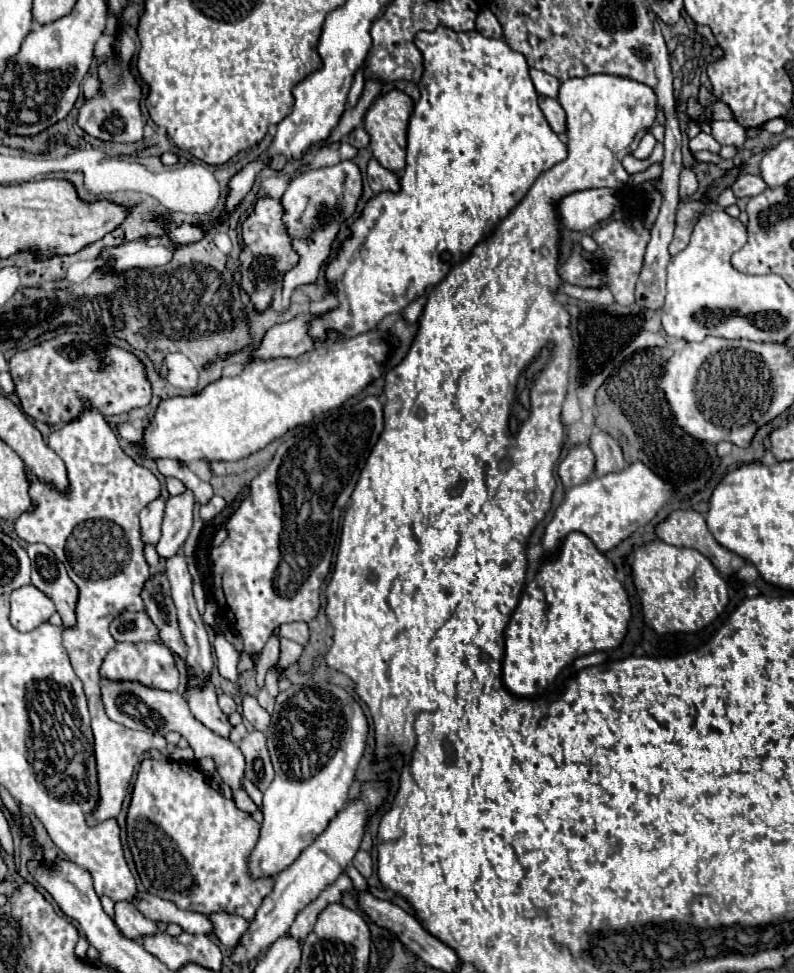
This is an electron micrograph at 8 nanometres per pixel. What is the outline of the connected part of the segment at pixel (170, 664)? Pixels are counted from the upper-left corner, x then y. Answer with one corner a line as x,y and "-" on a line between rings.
139,642
139,644
117,644
101,662
99,668
101,678
111,682
139,682
153,690
167,690
173,692
179,688
179,670
175,656
163,642

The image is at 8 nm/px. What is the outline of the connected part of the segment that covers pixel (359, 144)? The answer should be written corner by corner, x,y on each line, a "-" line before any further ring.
361,126
355,128
355,130
349,134
349,144
355,146
355,148
367,148
367,144
369,144
367,132
365,132

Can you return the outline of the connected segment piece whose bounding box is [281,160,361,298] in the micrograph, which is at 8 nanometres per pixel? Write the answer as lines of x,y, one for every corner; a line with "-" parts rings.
351,160
339,162
335,166
311,170
291,180
287,192
281,198
285,208
283,222
287,224
287,230
295,240
295,250
299,252
301,260
297,268
287,272
285,276
285,282
283,282
285,298
291,294
293,288
317,280
319,270
331,252
331,242
335,240
335,234
339,232
341,222
345,222
355,212
359,196
361,196
361,172

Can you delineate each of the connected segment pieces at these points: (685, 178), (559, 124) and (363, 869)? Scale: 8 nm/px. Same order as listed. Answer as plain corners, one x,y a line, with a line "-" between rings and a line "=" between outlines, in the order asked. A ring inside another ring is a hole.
683,168
683,170
681,170
681,176
679,176
679,186
681,186
681,190
679,190
681,200
689,198
689,196
697,190
697,178
695,178
695,174
693,174
689,168
=
539,96
539,108
541,108
545,120
549,122
551,130
563,138
563,134
565,134
565,112
563,112
561,104
555,98
=
359,850
357,854
355,854
355,858
353,858
353,862
351,862
365,878
369,878
371,876
371,872
373,872
373,862
371,862
371,856
369,856
369,852
365,852
365,850

